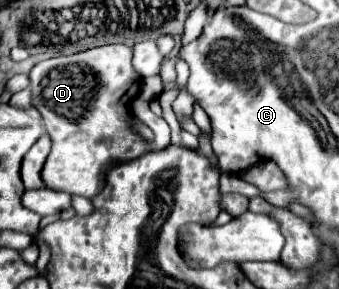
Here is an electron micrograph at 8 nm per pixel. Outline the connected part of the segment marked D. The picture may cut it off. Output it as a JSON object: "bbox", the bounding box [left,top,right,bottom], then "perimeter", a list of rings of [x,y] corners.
{"bbox":[28,43,152,197],"perimeter":[[[114,43],[104,47],[94,47],[76,55],[68,57],[54,57],[46,59],[32,67],[28,73],[30,87],[32,87],[32,105],[38,109],[38,113],[44,119],[44,127],[52,139],[52,151],[46,159],[42,179],[48,189],[66,191],[70,195],[82,195],[82,197],[96,197],[104,185],[106,185],[106,173],[110,167],[138,159],[152,151],[150,143],[132,127],[132,115],[130,115],[130,103],[138,95],[138,89],[142,87],[142,77],[132,67],[132,49]]]}

